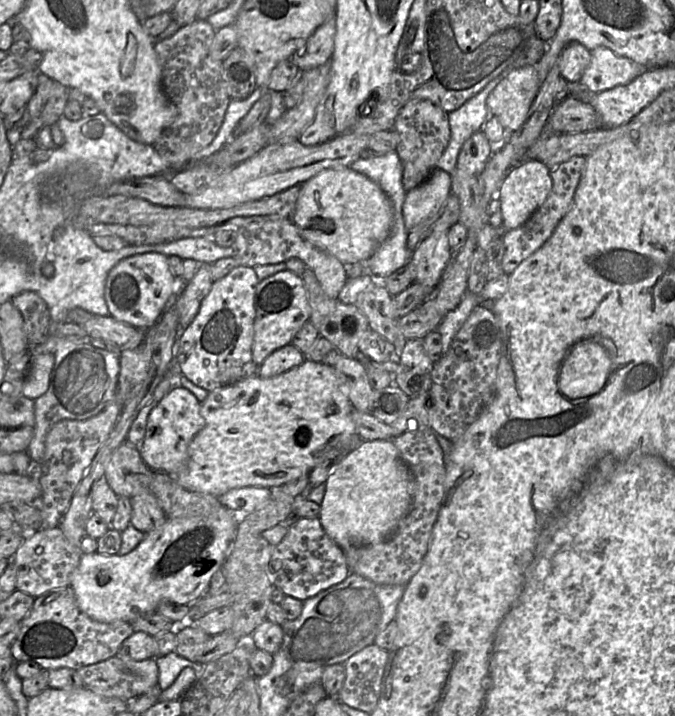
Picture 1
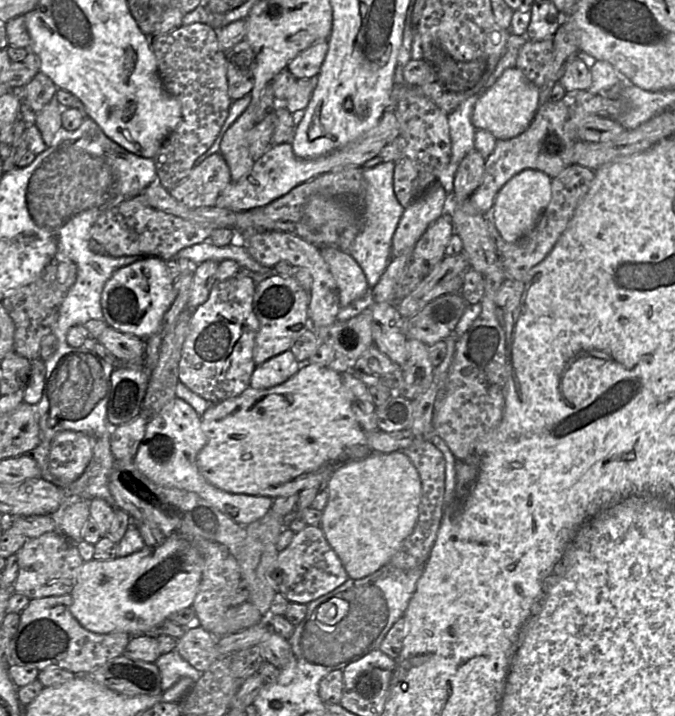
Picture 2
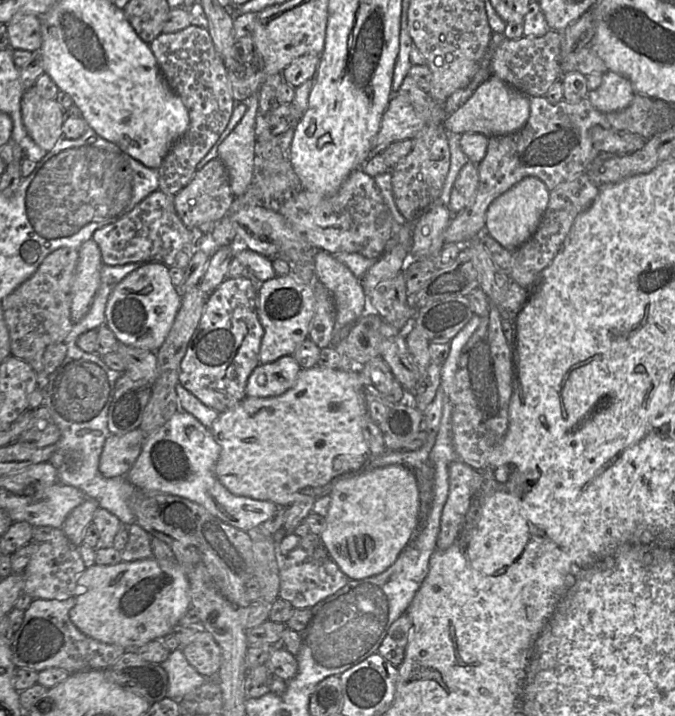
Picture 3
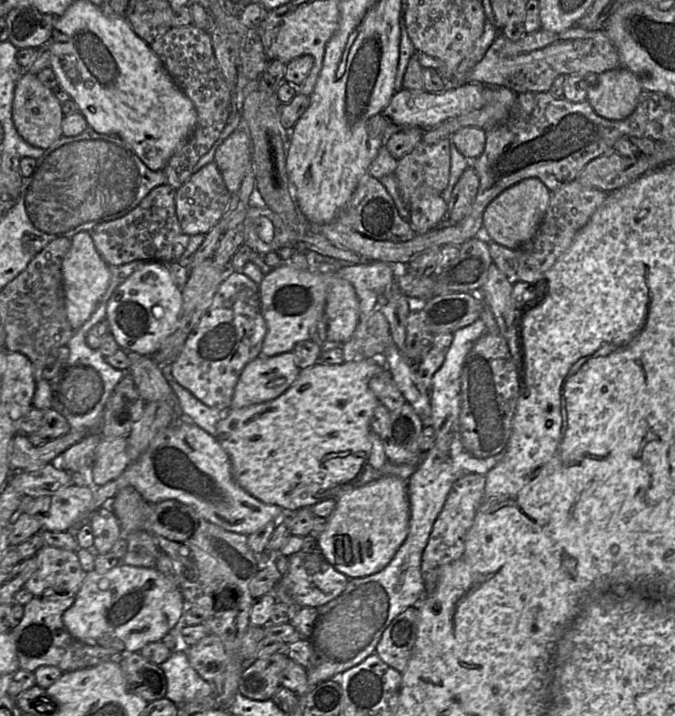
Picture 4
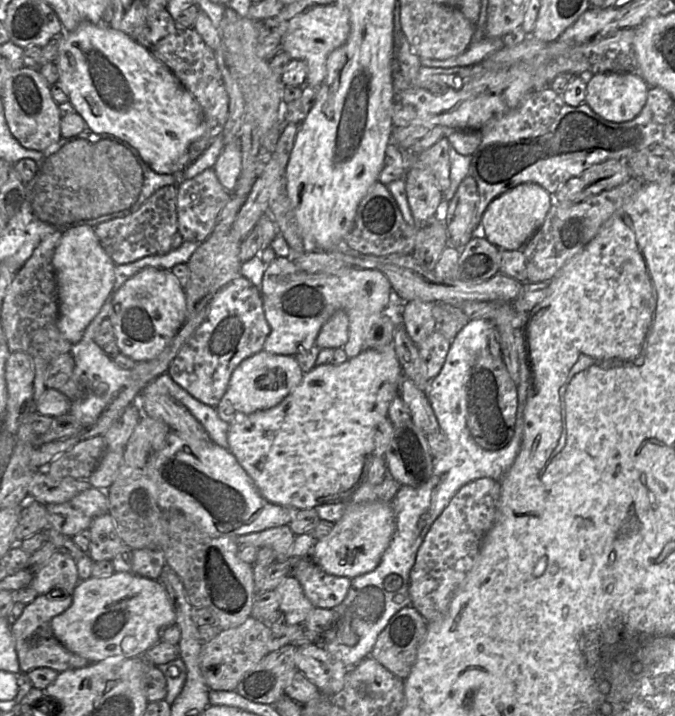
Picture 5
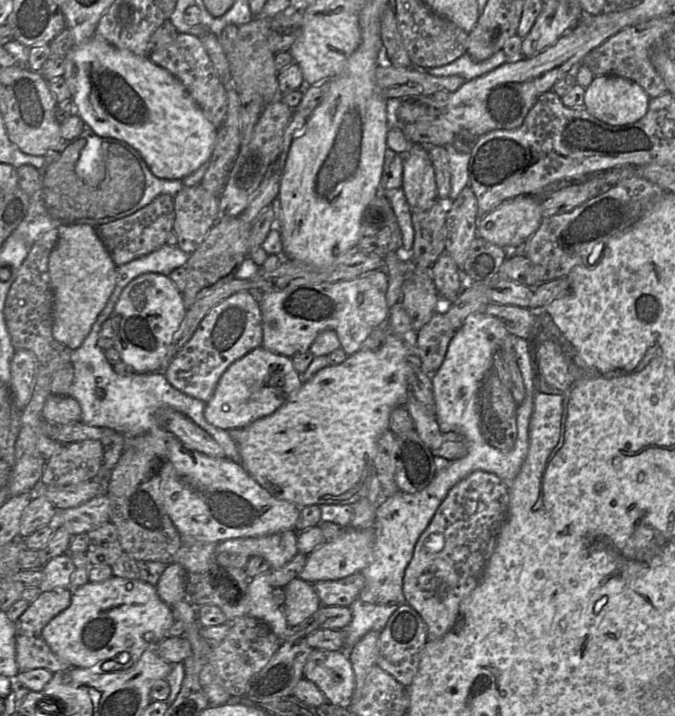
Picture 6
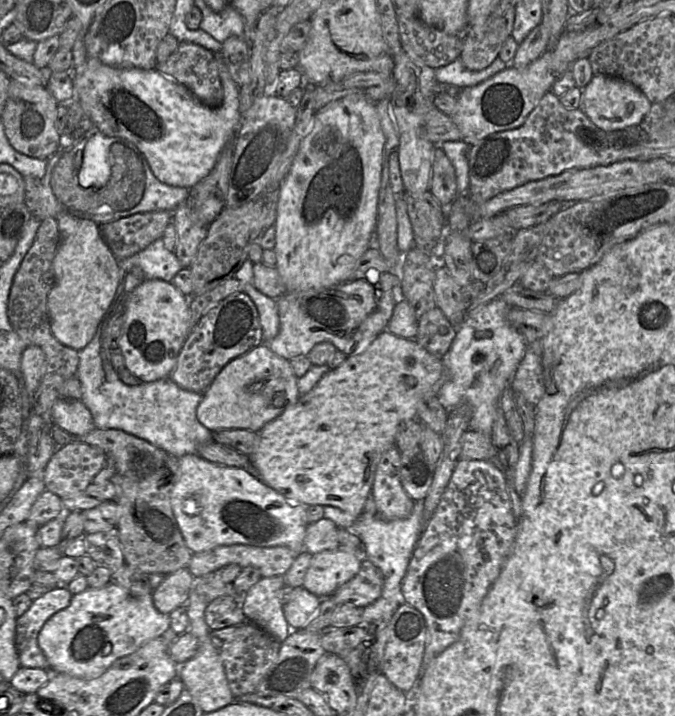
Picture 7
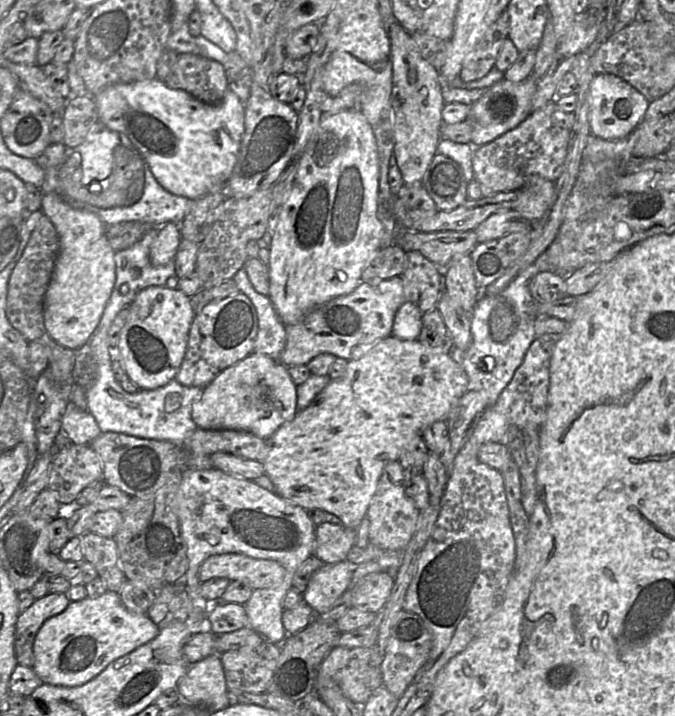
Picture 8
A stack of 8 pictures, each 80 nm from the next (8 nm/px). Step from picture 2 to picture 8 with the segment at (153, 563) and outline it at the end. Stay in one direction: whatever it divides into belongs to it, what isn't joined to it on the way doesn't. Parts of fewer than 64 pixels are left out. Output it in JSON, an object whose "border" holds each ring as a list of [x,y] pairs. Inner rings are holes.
{"border":[[[106,590],[97,598],[70,601],[67,608],[47,619],[33,642],[32,669],[43,683],[57,686],[80,686],[97,676],[112,661],[155,638],[160,628],[171,621],[155,624],[147,614],[128,611],[119,593]]]}

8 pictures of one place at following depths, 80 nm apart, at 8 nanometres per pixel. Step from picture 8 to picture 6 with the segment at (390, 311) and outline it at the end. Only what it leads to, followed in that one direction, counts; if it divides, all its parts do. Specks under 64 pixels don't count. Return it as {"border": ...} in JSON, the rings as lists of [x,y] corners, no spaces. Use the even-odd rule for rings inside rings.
{"border":[[[382,269],[348,281],[314,283],[298,278],[282,290],[263,293],[260,302],[262,346],[271,352],[292,358],[310,350],[320,332],[334,330],[341,348],[351,356],[361,349],[375,328],[388,321],[388,285],[388,274]]]}

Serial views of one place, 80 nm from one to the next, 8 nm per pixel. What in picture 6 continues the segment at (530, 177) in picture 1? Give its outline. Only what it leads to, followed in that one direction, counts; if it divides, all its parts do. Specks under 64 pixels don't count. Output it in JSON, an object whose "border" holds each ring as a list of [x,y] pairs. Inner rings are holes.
{"border":[[[521,194],[479,216],[477,235],[505,249],[521,248],[542,221],[541,198]]]}

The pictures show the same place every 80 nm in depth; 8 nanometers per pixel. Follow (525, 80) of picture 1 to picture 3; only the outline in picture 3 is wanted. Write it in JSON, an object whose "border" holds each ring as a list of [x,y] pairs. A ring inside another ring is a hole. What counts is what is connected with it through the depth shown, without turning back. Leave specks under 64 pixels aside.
{"border":[[[490,77],[475,90],[470,99],[443,121],[448,133],[481,132],[488,137],[506,135],[520,130],[530,115],[530,97],[500,80]]]}

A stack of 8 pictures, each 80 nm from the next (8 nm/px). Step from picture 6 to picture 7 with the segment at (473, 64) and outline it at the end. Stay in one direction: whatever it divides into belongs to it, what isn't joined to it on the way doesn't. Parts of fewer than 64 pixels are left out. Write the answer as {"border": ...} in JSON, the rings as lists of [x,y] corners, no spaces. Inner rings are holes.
{"border":[[[497,57],[487,68],[481,71],[472,71],[463,65],[461,59],[456,59],[444,67],[435,69],[435,76],[441,85],[454,86],[461,89],[480,84],[504,70],[507,65]]]}

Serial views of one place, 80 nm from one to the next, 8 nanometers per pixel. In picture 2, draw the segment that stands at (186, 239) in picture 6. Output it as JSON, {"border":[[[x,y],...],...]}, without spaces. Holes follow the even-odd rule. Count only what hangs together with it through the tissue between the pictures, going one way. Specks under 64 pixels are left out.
{"border":[[[218,152],[195,165],[170,193],[191,209],[216,207],[218,198],[231,183],[230,168],[222,153]]]}

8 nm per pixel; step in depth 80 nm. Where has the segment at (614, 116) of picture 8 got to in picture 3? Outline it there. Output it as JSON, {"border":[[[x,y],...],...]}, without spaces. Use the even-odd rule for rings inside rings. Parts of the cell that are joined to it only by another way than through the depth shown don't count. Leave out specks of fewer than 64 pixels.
{"border":[[[612,70],[602,73],[601,84],[588,92],[591,104],[604,113],[624,109],[630,104],[634,96],[635,90],[630,80]]]}

